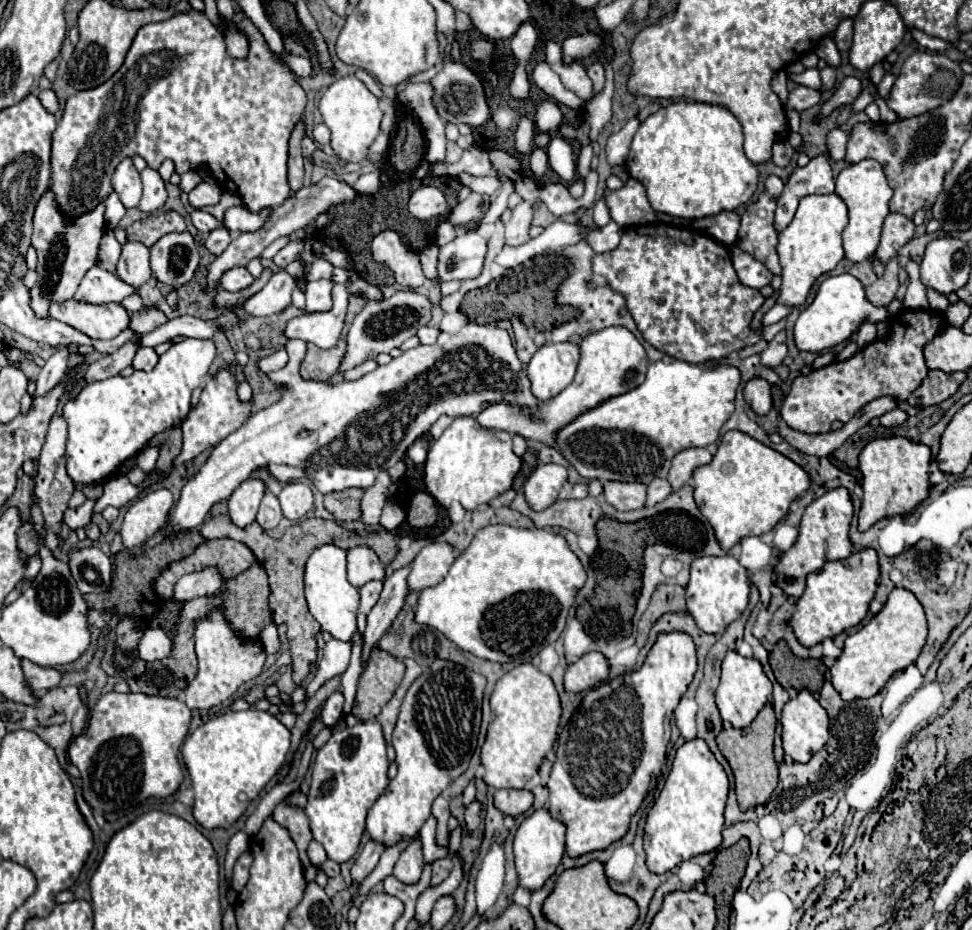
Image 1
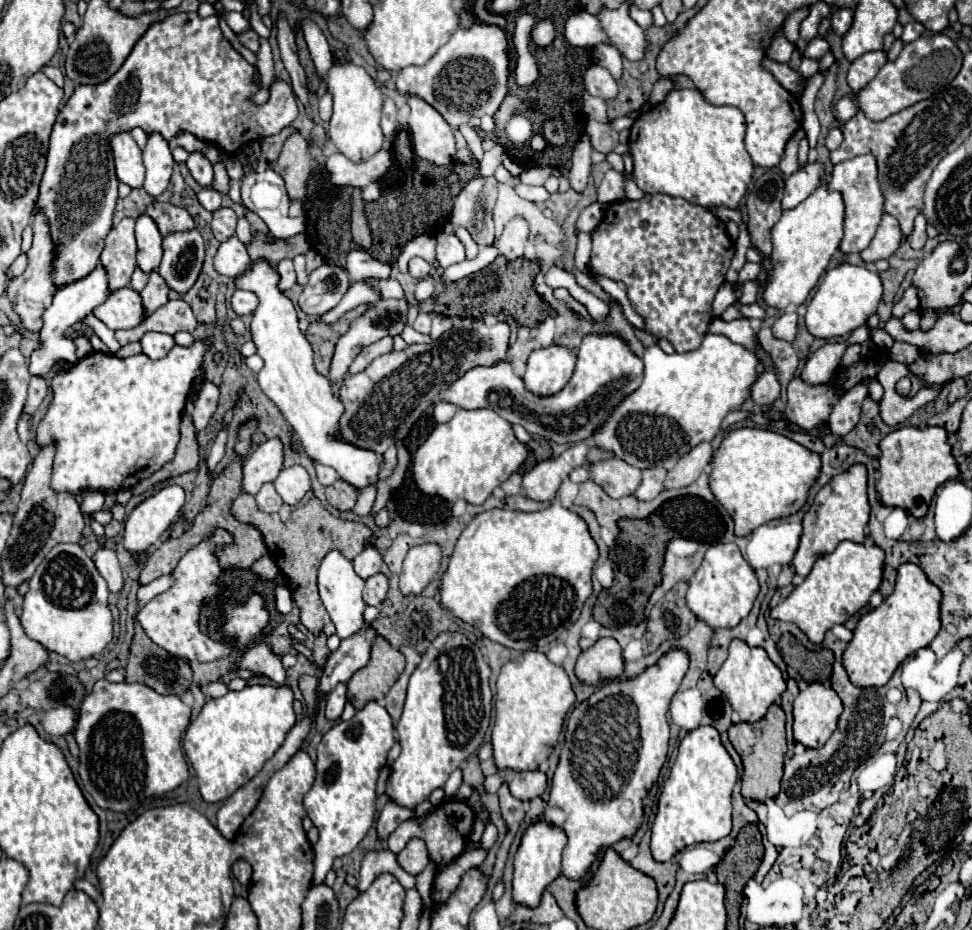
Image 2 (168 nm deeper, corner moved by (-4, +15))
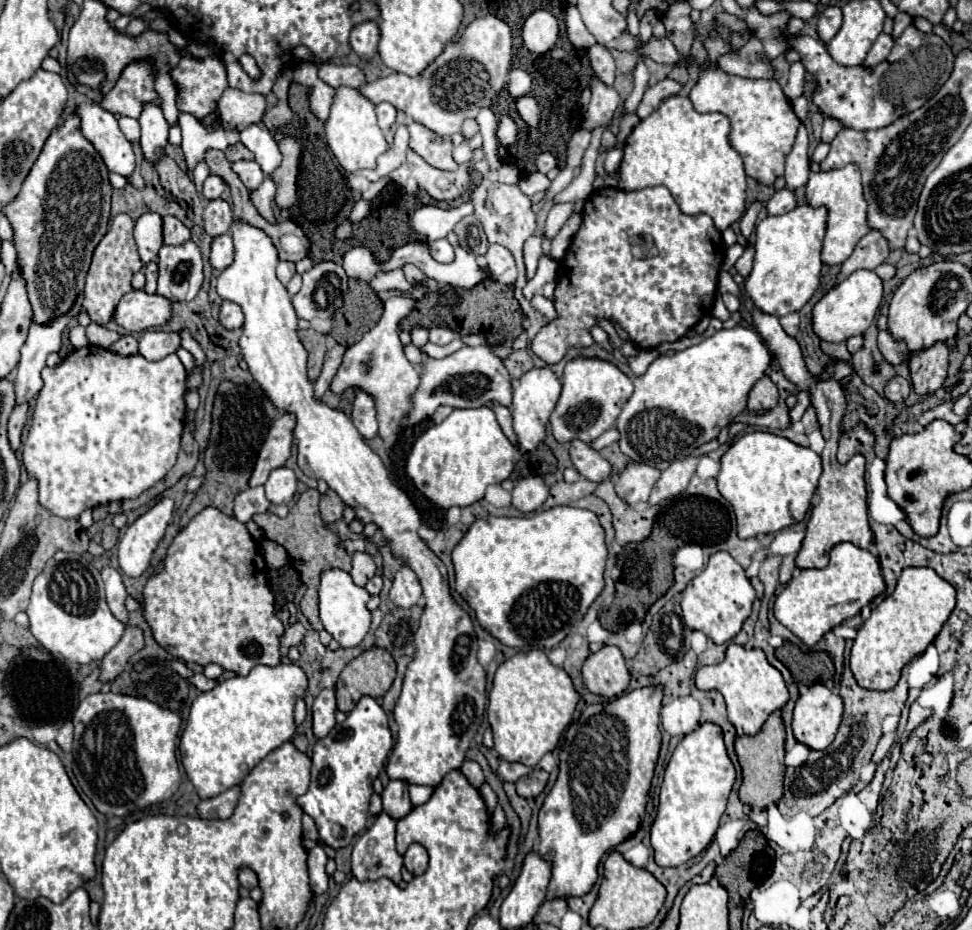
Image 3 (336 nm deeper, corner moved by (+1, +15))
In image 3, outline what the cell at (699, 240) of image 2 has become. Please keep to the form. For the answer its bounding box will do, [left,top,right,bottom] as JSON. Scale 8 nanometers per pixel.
[531,187,727,365]

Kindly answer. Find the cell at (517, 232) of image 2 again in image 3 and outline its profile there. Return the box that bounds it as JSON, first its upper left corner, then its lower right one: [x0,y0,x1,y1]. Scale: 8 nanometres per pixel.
[485,245,515,277]

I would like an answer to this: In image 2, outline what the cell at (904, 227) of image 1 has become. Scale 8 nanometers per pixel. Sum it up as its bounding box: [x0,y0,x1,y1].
[860,215,902,263]

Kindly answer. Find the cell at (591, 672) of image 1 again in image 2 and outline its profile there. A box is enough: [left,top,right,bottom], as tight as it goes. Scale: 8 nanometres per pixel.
[576,637,624,685]

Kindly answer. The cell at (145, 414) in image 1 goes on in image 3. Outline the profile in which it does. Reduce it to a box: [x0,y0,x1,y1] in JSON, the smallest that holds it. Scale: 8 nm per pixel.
[23,345,187,519]

